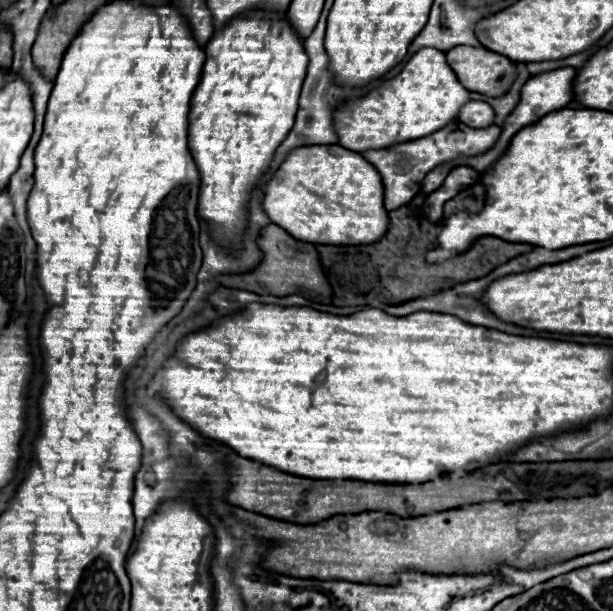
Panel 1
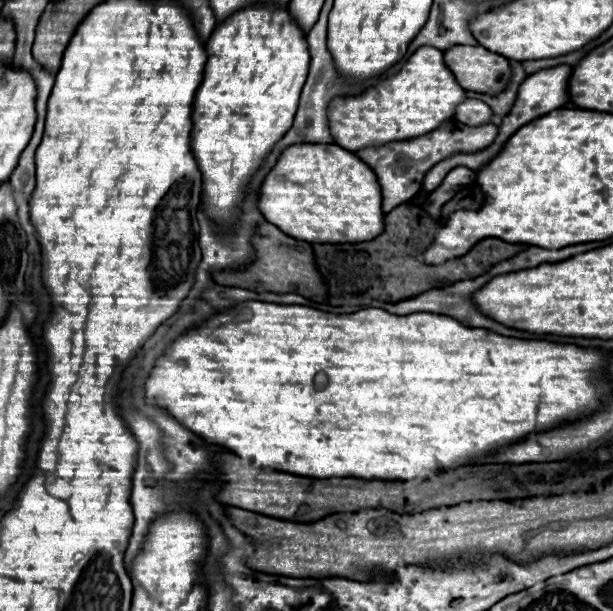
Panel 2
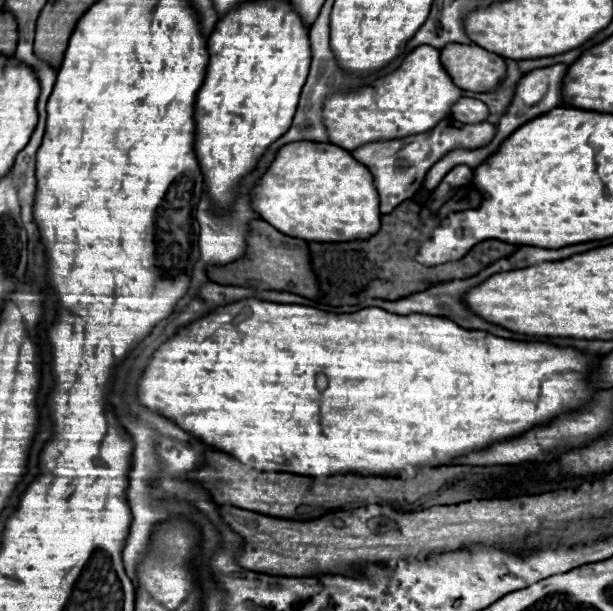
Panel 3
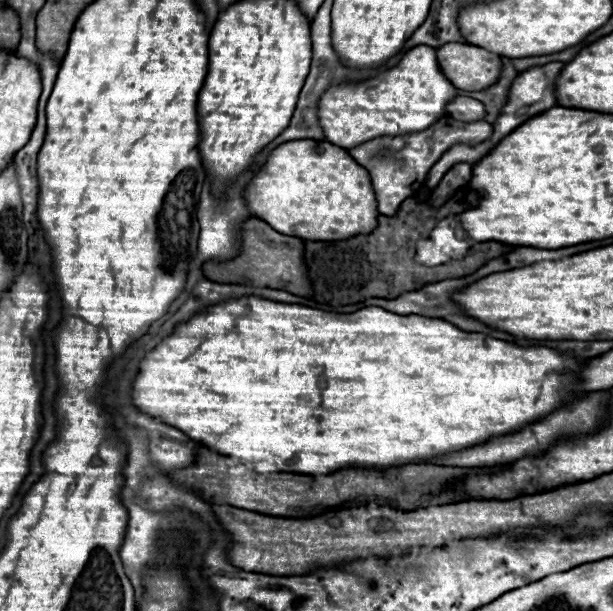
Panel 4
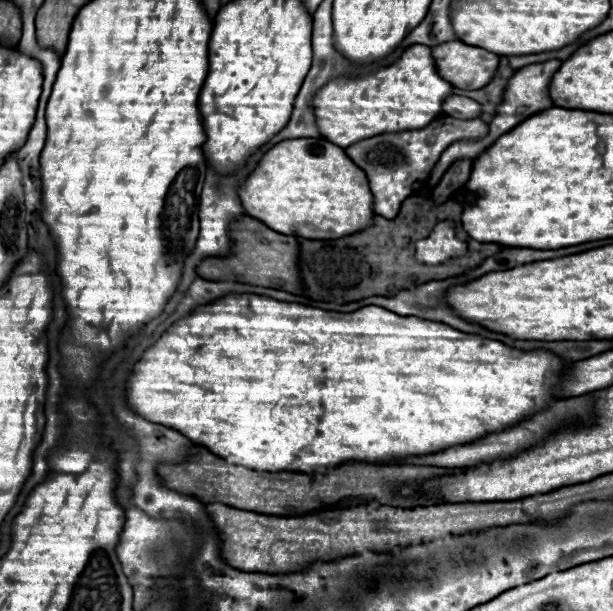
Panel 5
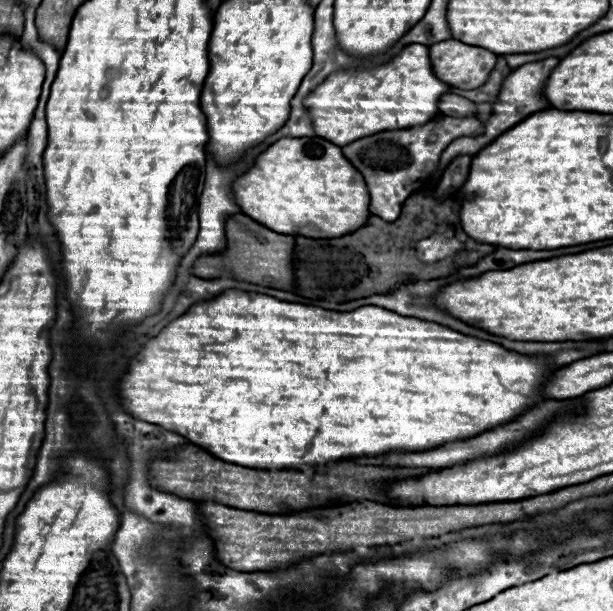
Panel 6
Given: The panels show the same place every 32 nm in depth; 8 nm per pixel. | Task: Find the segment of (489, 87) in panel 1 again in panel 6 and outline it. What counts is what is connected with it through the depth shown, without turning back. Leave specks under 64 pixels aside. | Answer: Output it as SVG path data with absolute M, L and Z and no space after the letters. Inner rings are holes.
M458 40L430 46L430 58L434 74L442 82L462 90L480 88L488 80L498 60L496 54Z

